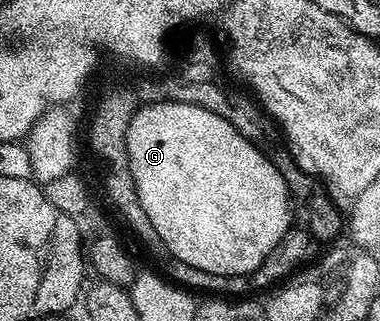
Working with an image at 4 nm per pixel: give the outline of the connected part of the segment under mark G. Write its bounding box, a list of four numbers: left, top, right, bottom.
[126,102,293,276]

